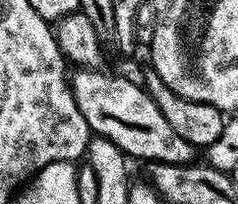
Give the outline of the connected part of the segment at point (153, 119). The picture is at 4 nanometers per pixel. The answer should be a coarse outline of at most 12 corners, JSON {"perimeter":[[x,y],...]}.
{"perimeter":[[72,71],[77,110],[124,156],[190,164],[197,149],[142,83]]}

